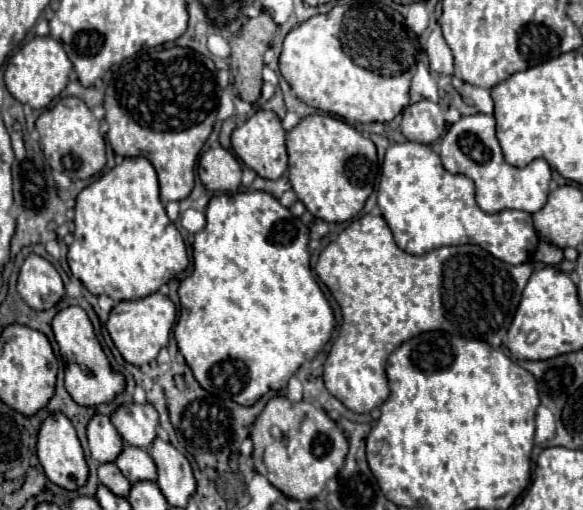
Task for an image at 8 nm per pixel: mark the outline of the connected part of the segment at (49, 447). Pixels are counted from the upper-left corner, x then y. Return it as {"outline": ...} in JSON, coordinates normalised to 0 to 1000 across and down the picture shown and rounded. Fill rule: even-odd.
{"outline":[[[96,806],[96,810],[82,814],[72,825],[69,845],[65,845],[62,880],[65,880],[65,900],[69,900],[72,916],[75,916],[75,927],[89,947],[96,947],[96,951],[103,951],[110,959],[120,959],[120,963],[127,963],[127,959],[134,959],[134,955],[141,955],[148,947],[151,912],[144,904],[144,884],[141,884],[141,873],[137,873],[134,857],[130,857],[130,845],[127,845],[120,822],[110,810]]]}

